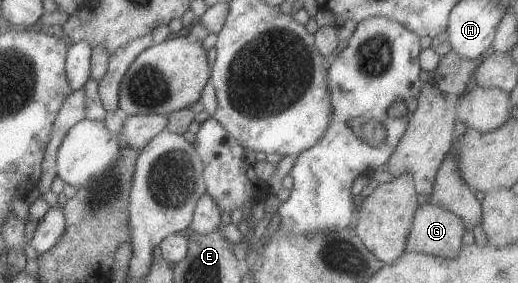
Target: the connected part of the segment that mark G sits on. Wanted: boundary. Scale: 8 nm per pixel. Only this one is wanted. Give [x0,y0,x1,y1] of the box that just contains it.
[405,204,466,259]

